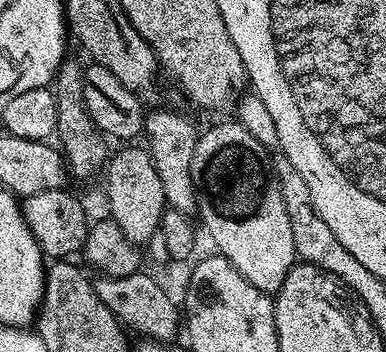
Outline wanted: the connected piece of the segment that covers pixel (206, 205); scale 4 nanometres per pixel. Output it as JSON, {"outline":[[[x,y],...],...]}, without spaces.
{"outline":[[[232,122],[232,124],[216,124],[213,128],[208,128],[199,133],[196,137],[196,145],[194,146],[194,162],[190,162],[190,170],[192,171],[192,181],[194,182],[194,186],[196,187],[196,212],[198,213],[198,217],[200,216],[199,223],[202,225],[204,223],[204,228],[208,231],[208,236],[212,239],[212,244],[217,253],[226,257],[227,260],[232,263],[234,266],[234,270],[238,270],[238,274],[242,274],[242,278],[246,278],[246,282],[250,282],[250,286],[258,286],[258,290],[262,290],[263,292],[269,294],[275,294],[280,291],[280,287],[282,286],[282,282],[286,282],[286,274],[290,274],[290,270],[292,269],[292,265],[297,263],[298,257],[296,254],[296,247],[294,246],[294,230],[290,230],[290,214],[286,214],[286,202],[282,202],[282,194],[280,193],[280,183],[276,181],[274,175],[274,160],[273,157],[270,155],[269,149],[265,148],[261,142],[258,142],[256,138],[254,138],[253,134],[250,134],[249,130],[246,130],[243,125],[239,122]]]}

